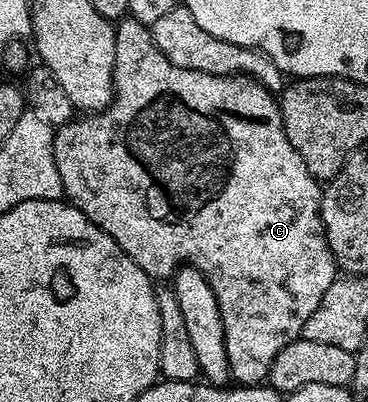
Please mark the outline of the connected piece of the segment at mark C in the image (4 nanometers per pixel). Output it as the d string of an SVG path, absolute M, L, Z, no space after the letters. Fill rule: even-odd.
M125 16L115 23L116 51L114 52L114 76L112 77L112 103L105 110L88 112L76 116L73 122L65 126L56 126L52 136L54 148L54 164L58 168L58 176L62 176L64 198L86 215L94 225L102 228L115 242L146 272L153 280L171 279L182 264L198 268L202 276L214 288L214 296L218 296L218 308L222 312L222 328L226 336L226 356L230 360L231 381L241 386L254 386L263 383L270 372L270 364L274 364L274 356L286 348L304 332L306 320L314 316L314 308L322 304L322 296L326 296L326 288L336 281L338 267L336 257L324 235L324 225L320 219L321 183L302 164L302 156L286 140L286 132L280 115L280 104L277 95L268 90L249 74L211 74L210 72L194 72L190 68L178 68L178 64L170 64L166 56L154 44L152 31L143 26L139 20Z

